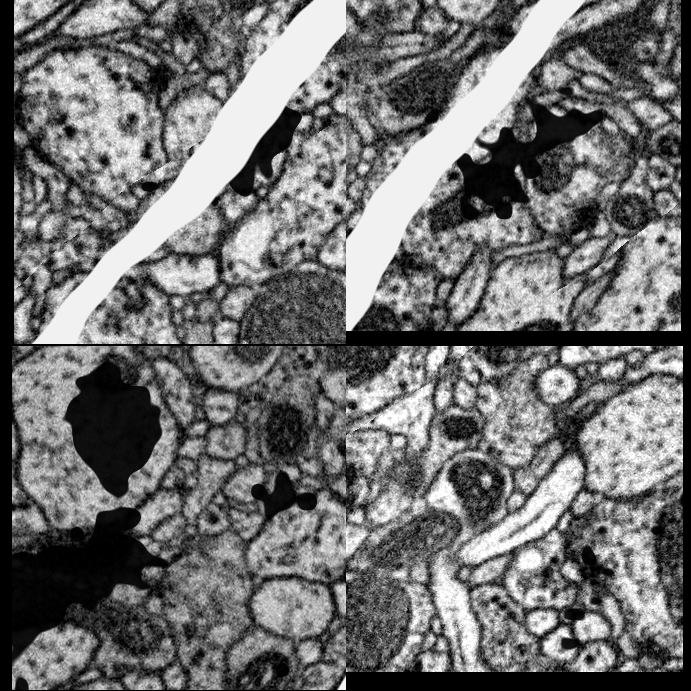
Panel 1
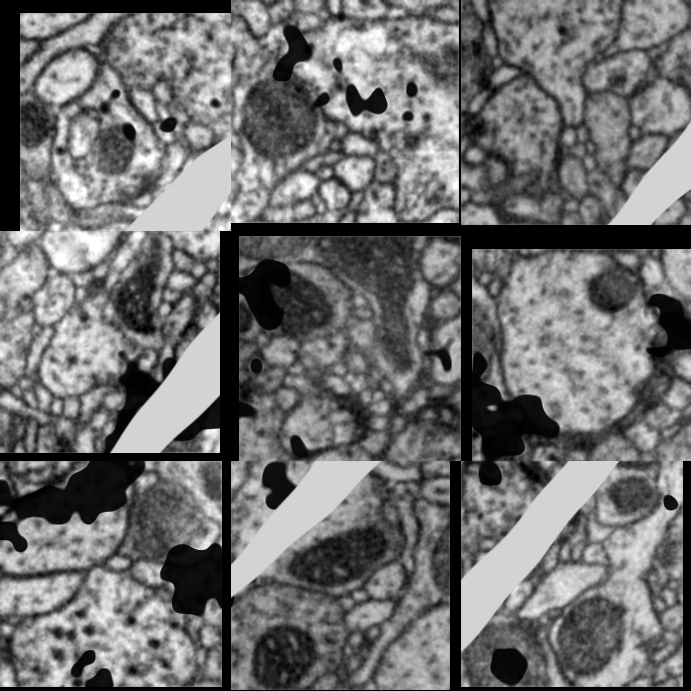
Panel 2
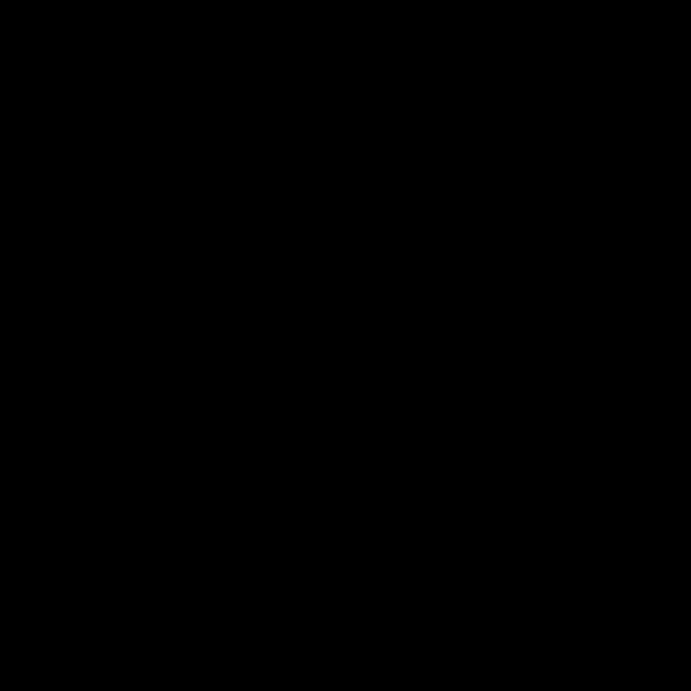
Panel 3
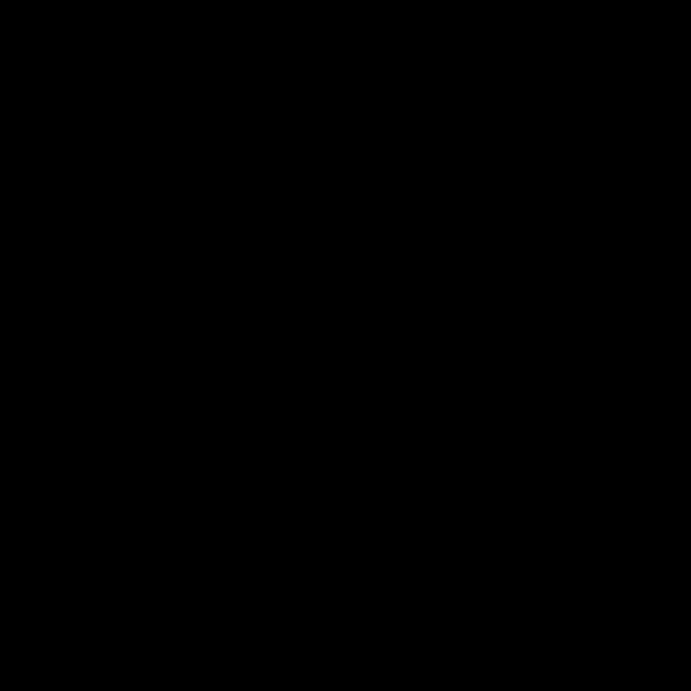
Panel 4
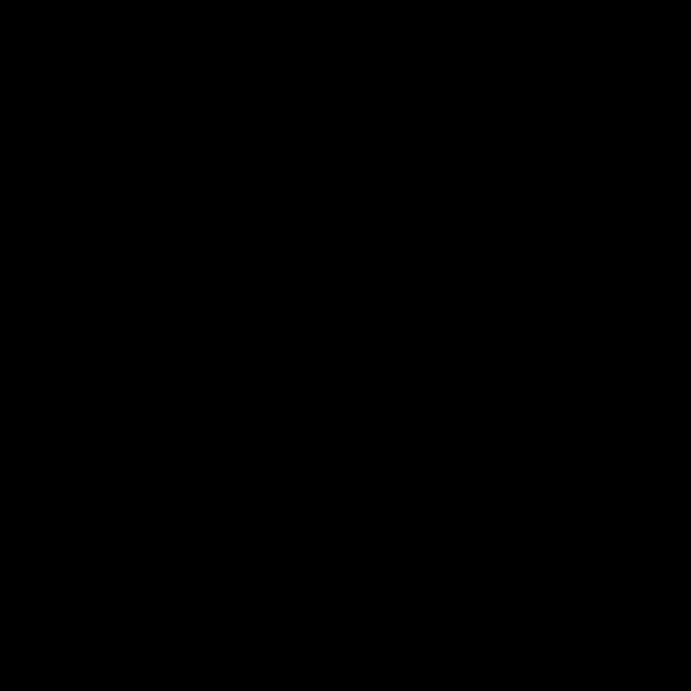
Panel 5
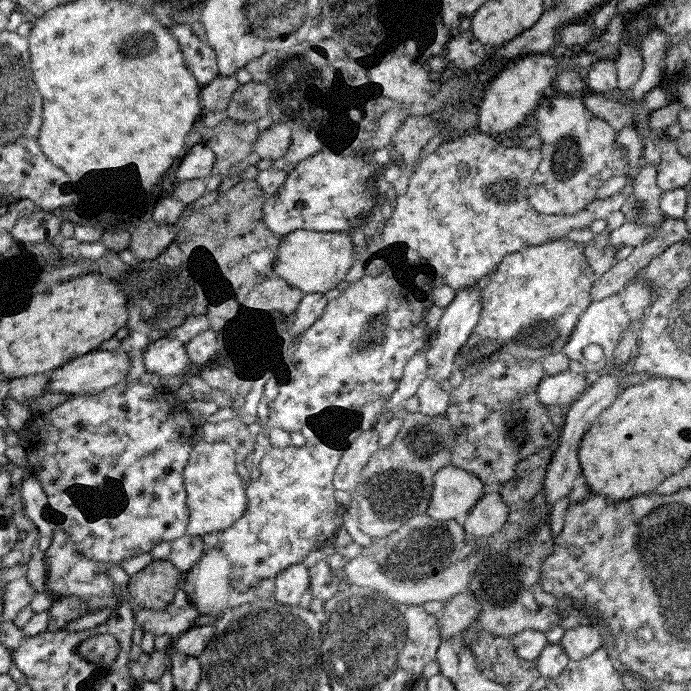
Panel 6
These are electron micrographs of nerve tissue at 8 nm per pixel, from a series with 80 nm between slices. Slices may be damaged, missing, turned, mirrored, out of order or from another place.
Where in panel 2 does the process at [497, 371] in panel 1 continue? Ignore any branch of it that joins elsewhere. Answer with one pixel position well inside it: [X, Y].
[326, 534]

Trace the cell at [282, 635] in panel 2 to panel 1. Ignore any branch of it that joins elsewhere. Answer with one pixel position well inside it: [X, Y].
[517, 425]

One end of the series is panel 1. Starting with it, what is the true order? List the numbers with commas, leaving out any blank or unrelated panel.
1, 6, 2

